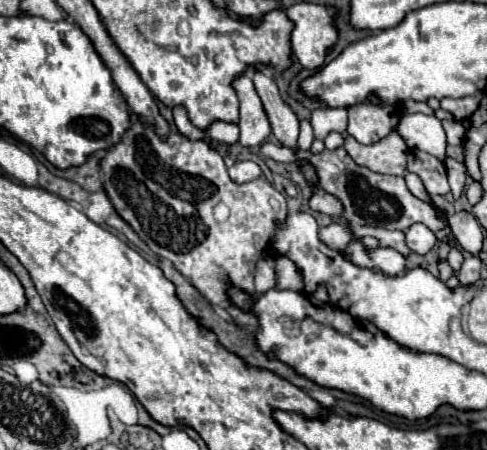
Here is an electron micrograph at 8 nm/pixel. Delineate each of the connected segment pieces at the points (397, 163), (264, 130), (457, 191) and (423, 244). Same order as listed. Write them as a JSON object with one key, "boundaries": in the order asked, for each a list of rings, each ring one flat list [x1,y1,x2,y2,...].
{"boundaries":[[[396,130,390,132,390,136,382,138,376,144,370,144,370,146,364,146,364,144,356,142,352,136,346,136,344,148,356,164,366,166,372,172,394,174,394,176,402,176,406,172,408,146,398,136]],[[240,74,232,80,232,88,240,100,240,144,242,146,260,146,272,132,268,116,262,108,260,96,246,74]],[[446,158,446,170,448,170,448,180,450,180,450,188,452,188,452,194,454,198,458,200,462,196,462,190,464,190,464,182,466,182,466,166,452,160,452,158]],[[412,224,406,230,406,244,414,254,426,254,434,248,436,236,424,224]]]}

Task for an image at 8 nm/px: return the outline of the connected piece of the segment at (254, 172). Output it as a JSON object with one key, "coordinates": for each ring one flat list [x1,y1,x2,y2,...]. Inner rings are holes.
{"coordinates":[[244,160,244,162,234,162,234,166,228,168,228,174,236,184,244,184,244,182,250,182,254,178,260,178,262,170,256,162]]}

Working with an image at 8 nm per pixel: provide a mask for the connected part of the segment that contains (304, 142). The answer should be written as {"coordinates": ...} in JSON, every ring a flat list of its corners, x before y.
{"coordinates":[[302,120,300,122,300,136,298,136,298,148,302,150,308,150,312,146,312,140,314,140,314,132,312,132,312,126,308,120]]}

